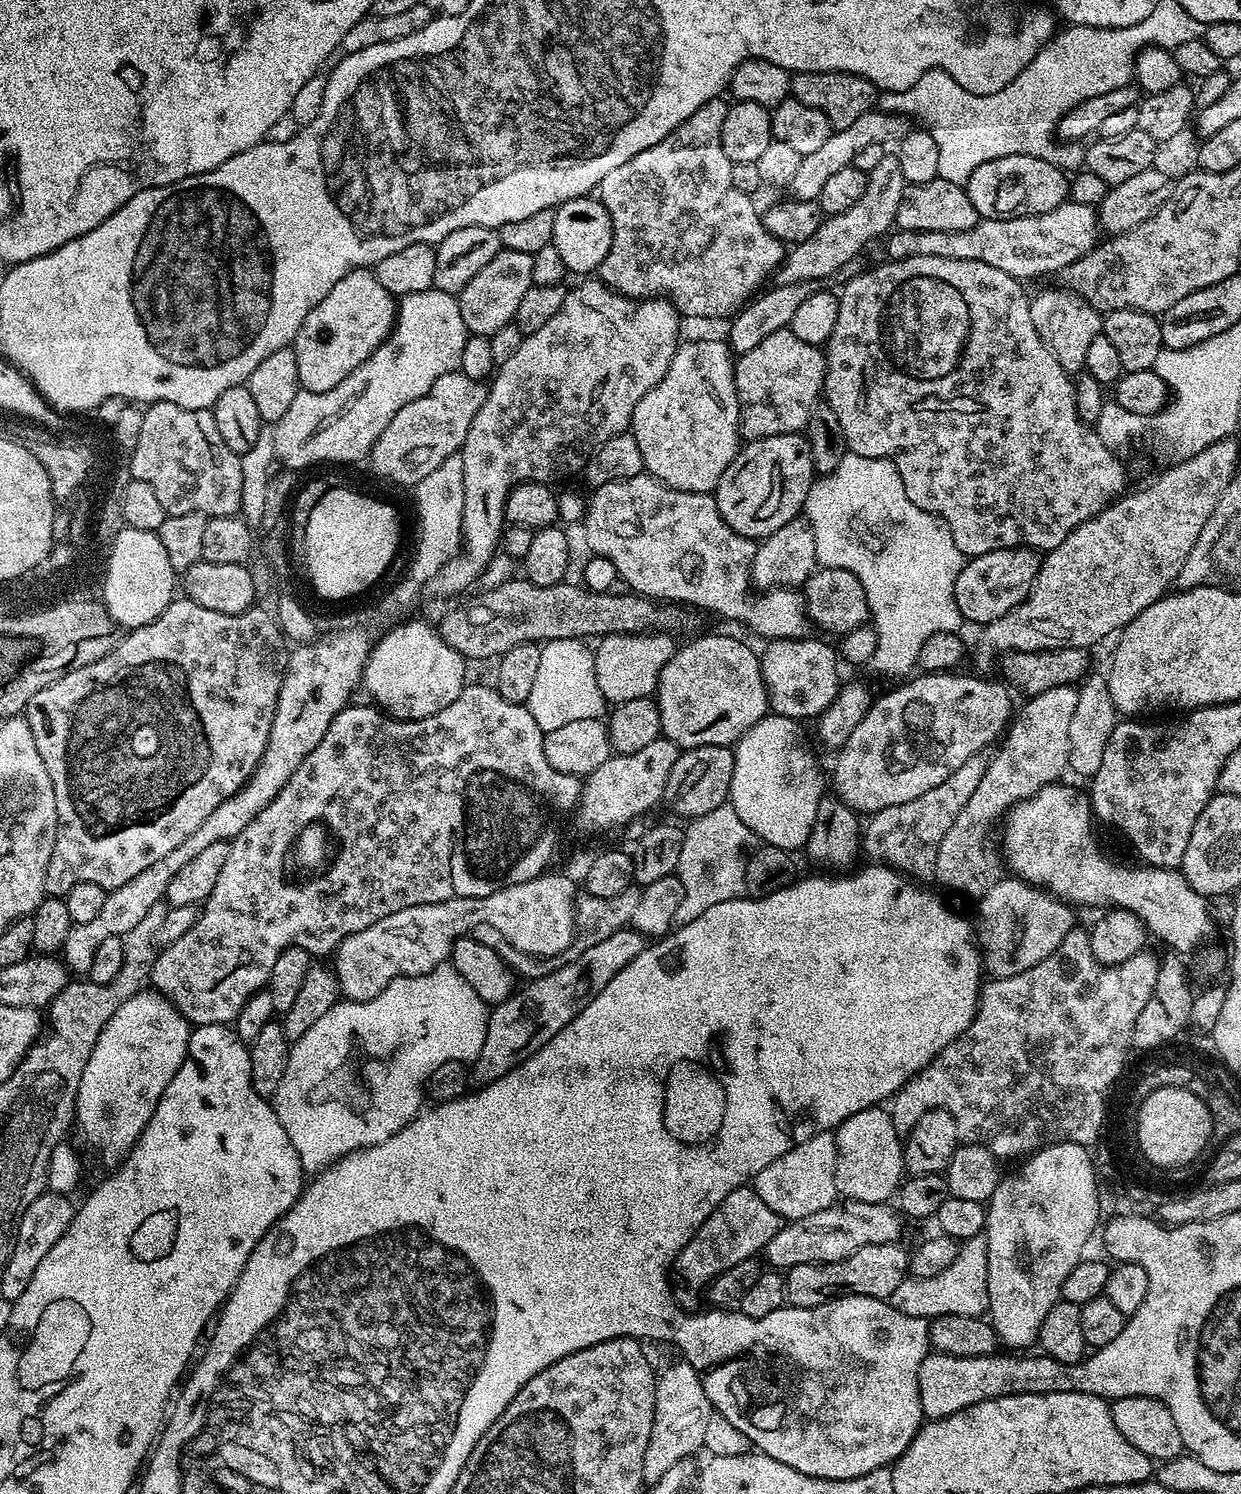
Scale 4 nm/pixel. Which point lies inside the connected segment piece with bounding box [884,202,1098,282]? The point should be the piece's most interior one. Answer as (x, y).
(1030, 246)

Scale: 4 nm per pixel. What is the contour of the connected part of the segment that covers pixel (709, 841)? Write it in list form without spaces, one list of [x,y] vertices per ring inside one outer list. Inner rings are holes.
[[[729,803],[710,814],[695,817],[684,830],[676,875],[682,882],[683,898],[675,914],[675,925],[688,925],[720,902],[737,900],[745,893],[746,860],[754,837],[752,831],[734,813]],[[750,844],[750,845],[749,845]]]

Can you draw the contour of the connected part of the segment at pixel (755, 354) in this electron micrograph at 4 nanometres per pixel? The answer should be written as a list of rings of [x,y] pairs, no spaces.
[[[791,327],[774,330],[754,350],[739,353],[736,360],[736,389],[738,390],[738,406],[740,407],[740,434],[745,441],[751,442],[781,436],[791,432],[803,433],[816,403],[821,403],[826,374],[825,353],[817,345],[802,342],[795,336]]]

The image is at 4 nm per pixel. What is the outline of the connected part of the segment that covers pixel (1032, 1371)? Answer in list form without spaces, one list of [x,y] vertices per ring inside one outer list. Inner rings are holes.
[[[929,1351],[928,1357],[918,1366],[918,1398],[922,1402],[922,1410],[928,1420],[941,1420],[958,1410],[966,1410],[978,1402],[986,1402],[1003,1396],[1014,1394],[1038,1394],[1045,1396],[1047,1392],[1058,1392],[1058,1376],[1060,1370],[1068,1364],[1058,1362],[1043,1354],[1004,1354],[1000,1356],[948,1356],[945,1352]]]

